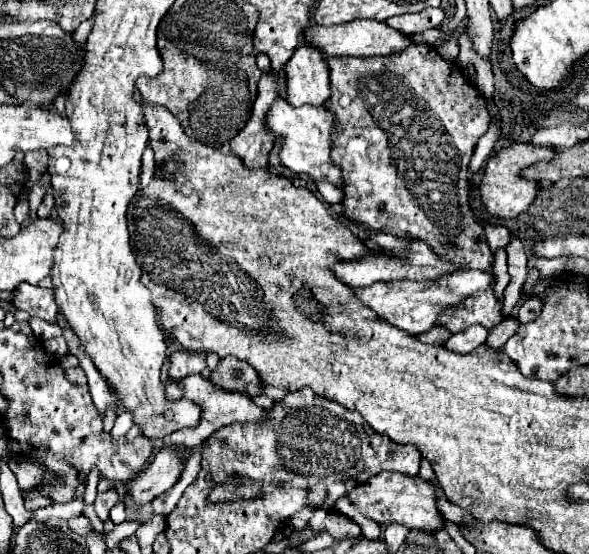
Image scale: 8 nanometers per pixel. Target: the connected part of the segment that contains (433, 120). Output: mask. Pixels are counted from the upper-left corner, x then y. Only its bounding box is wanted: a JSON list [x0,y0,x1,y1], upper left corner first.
[327,44,493,272]

